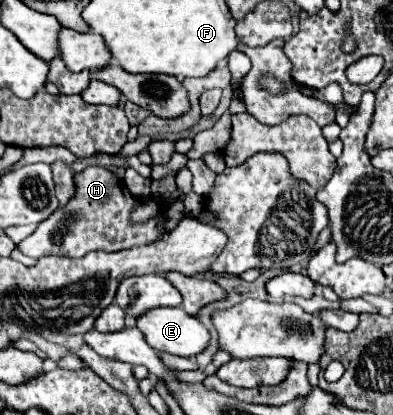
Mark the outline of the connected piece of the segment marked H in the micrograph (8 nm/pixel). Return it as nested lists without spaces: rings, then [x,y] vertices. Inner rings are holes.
[[[86,168],[76,174],[76,198],[64,206],[64,210],[56,210],[52,218],[38,224],[36,232],[18,244],[18,250],[32,258],[42,256],[70,256],[80,258],[92,250],[116,252],[132,246],[144,246],[144,242],[154,242],[160,234],[164,234],[164,216],[148,220],[146,224],[130,224],[130,210],[138,204],[122,180],[118,180],[108,168]]]

